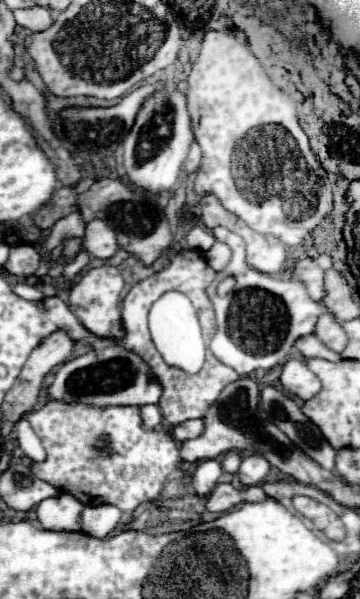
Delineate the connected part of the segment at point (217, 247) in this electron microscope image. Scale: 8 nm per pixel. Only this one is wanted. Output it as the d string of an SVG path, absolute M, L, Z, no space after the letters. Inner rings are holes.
M215 242L215 244L205 252L207 264L209 264L213 270L217 270L217 272L227 266L229 258L231 258L231 250L229 250L223 242Z

